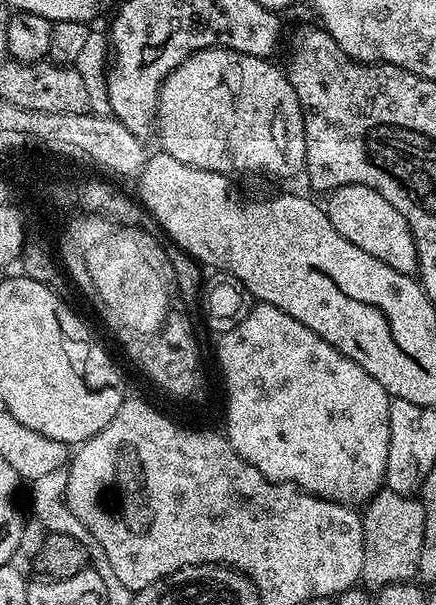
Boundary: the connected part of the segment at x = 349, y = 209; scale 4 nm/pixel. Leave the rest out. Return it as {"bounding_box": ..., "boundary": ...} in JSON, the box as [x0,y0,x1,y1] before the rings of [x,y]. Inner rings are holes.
{"bounding_box":[327,184,419,276],"boundary":[[[350,184],[334,189],[327,198],[327,217],[329,222],[333,222],[341,238],[349,238],[353,246],[361,246],[365,254],[373,254],[373,258],[385,262],[385,266],[393,266],[393,270],[401,274],[415,276],[418,273],[419,259],[413,234],[402,214],[393,210],[393,206],[389,206],[389,202],[385,202],[385,198],[377,194],[377,190],[369,190],[369,186]]]}

